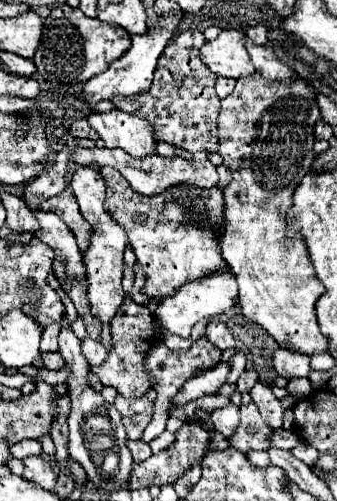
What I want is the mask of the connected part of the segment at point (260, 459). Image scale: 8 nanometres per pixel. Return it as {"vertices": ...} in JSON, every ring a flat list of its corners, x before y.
{"vertices":[[249,451,247,457,249,457,249,461,251,461,253,465,257,465,257,467,269,467,269,465,271,465,267,451]]}

